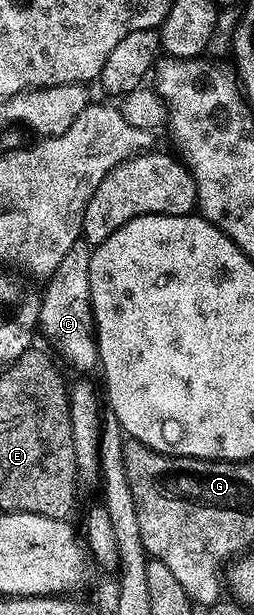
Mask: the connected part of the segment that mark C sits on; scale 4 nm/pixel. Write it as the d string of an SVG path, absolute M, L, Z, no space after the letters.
M79 240L70 248L58 270L47 279L45 292L42 292L38 330L47 342L56 350L55 355L63 360L78 374L88 374L99 365L99 352L96 342L96 322L93 318L90 299L90 243Z

